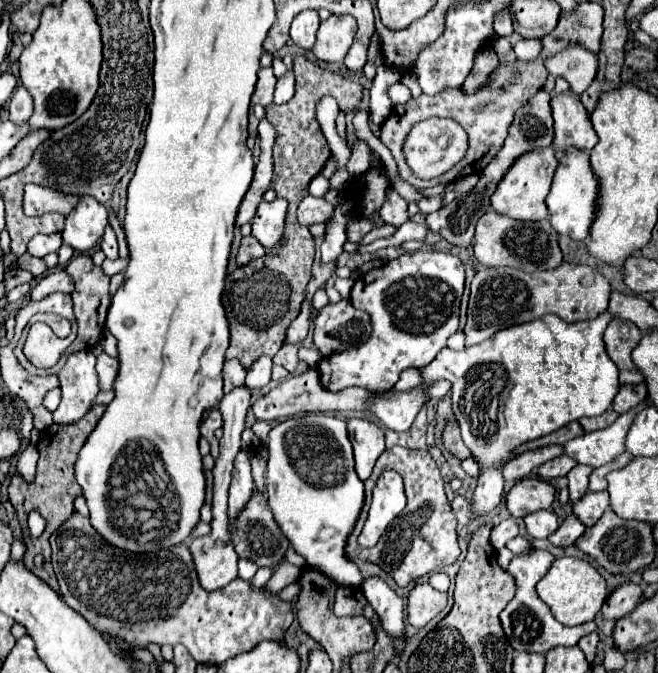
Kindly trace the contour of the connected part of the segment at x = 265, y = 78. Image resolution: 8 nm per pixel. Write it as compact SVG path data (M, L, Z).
M261 68L251 102L259 102L261 106L271 104L271 100L273 100L273 84L275 84L273 82L273 70L271 68Z

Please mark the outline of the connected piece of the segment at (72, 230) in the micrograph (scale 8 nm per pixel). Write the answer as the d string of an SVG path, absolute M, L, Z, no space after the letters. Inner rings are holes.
M79 196L77 206L65 220L63 244L75 248L75 252L85 252L93 248L107 226L107 208L93 196Z

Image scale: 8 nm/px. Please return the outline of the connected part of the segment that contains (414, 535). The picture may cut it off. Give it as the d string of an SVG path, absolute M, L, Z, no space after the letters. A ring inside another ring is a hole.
M393 446L391 450L385 450L369 480L365 480L365 506L361 510L361 516L347 540L347 556L351 560L355 560L355 544L357 544L357 536L361 532L361 520L367 512L367 504L371 498L371 482L375 482L375 478L381 474L381 470L397 470L399 474L403 474L403 482L405 482L405 494L407 494L407 506L405 512L399 514L399 518L393 520L393 524L387 526L387 530L383 532L383 536L379 538L379 542L373 548L363 548L363 556L377 564L381 570L385 570L389 576L393 576L393 580L397 582L397 586L407 586L409 582L425 576L431 570L441 570L443 566L449 566L457 560L459 556L459 544L457 544L457 534L455 534L455 516L453 510L445 498L445 488L443 488L443 478L439 474L439 468L435 464L435 460L431 458L431 454L427 450L407 450L407 448L397 448Z

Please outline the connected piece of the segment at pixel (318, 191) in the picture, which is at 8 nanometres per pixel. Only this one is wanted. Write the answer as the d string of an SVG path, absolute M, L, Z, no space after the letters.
M323 174L315 176L315 178L311 180L311 184L309 184L309 194L311 194L311 196L323 196L327 190L329 190L329 180L327 180Z

